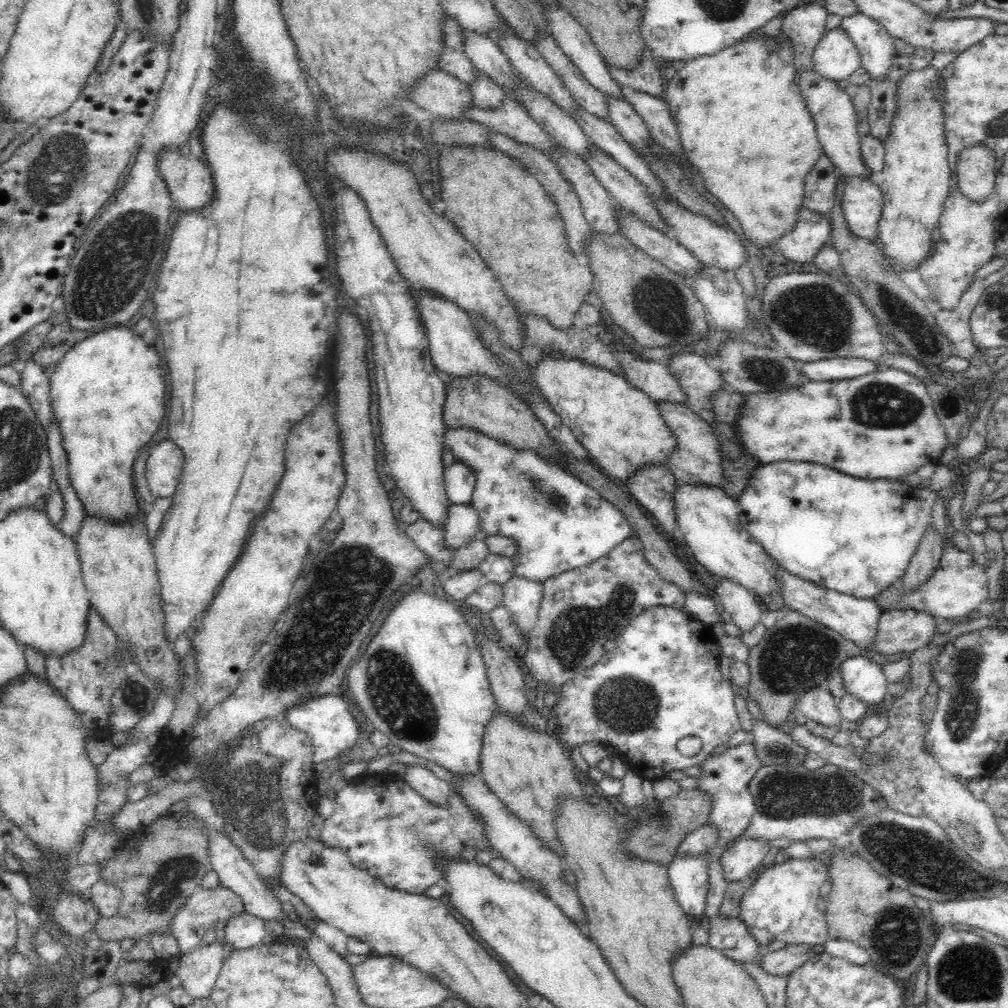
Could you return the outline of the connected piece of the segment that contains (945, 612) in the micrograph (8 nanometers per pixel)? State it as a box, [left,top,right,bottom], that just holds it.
[875,547,988,620]

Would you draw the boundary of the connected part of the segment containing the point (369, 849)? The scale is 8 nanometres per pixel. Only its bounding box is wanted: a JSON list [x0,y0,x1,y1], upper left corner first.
[319,776,491,894]

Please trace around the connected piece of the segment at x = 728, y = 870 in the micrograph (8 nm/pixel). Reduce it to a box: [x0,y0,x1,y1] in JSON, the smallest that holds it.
[720,835,775,882]

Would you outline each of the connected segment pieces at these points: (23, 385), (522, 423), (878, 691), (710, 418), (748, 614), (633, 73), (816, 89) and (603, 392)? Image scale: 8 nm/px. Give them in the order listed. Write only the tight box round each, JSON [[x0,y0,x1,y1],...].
[[20,358,55,429],[443,375,572,473],[841,656,887,709],[669,350,723,425],[716,580,763,638],[608,48,663,98],[798,67,872,180],[534,353,677,485]]

